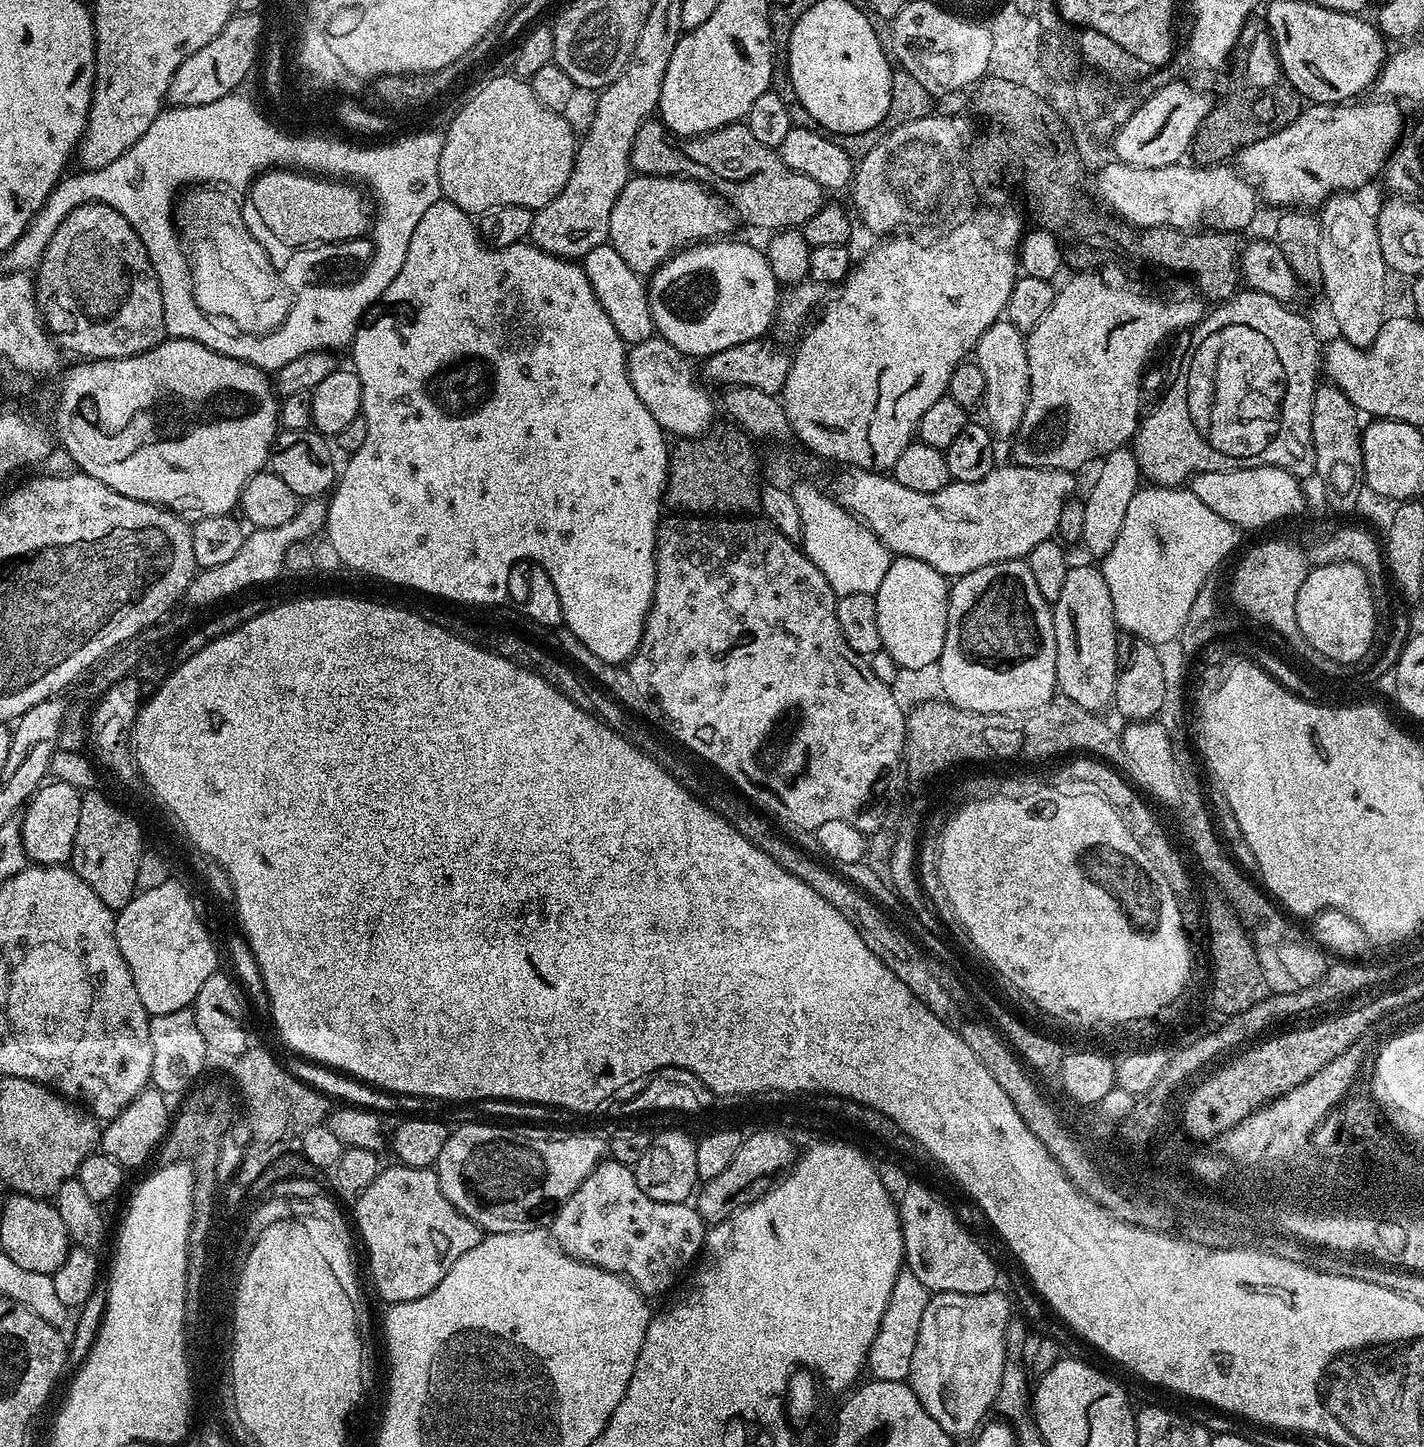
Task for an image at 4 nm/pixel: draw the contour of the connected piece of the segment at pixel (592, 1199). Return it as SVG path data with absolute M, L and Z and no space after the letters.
M611 1158L601 1160L600 1165L574 1190L574 1194L570 1194L570 1198L555 1209L551 1220L550 1236L556 1247L584 1264L593 1264L631 1280L632 1285L646 1298L662 1295L684 1271L689 1271L703 1249L706 1235L705 1222L691 1203L671 1204L646 1198L638 1186L635 1171L629 1165Z

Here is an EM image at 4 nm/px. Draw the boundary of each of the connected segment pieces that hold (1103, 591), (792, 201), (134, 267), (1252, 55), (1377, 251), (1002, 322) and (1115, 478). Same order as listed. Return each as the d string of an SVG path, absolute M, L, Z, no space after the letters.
M1076 566L1069 567L1068 573L1066 574L1066 583L1062 585L1062 594L1058 594L1058 598L1054 602L1052 621L1056 624L1054 626L1054 634L1056 635L1056 687L1059 695L1072 699L1078 706L1093 714L1099 713L1099 708L1104 708L1106 706L1108 708L1109 705L1113 703L1113 696L1115 694L1118 625L1116 622L1116 615L1114 614L1112 599L1110 598L1110 590L1104 587L1103 579L1101 579L1099 575L1088 576L1088 572L1084 568L1076 568Z
M645 119L634 138L632 166L646 176L683 176L714 186L730 201L733 213L752 228L799 229L826 202L826 190L821 184L806 178L806 174L798 174L798 170L790 170L779 151L762 146L744 122L727 124L704 136L681 138L668 131L659 119Z
M79 204L66 214L58 230L54 230L48 240L44 257L34 273L34 283L36 305L49 336L65 353L73 352L76 358L130 358L134 354L149 352L166 338L162 290L159 289L158 274L151 264L150 254L130 222L108 205Z
M1258 14L1251 15L1245 22L1230 58L1226 90L1220 98L1217 97L1202 126L1196 131L1192 158L1197 165L1225 163L1231 154L1233 157L1247 145L1284 129L1300 116L1302 97L1281 70L1272 35L1267 29L1267 19L1261 15L1258 17Z
M1337 194L1328 197L1318 212L1320 222L1320 241L1318 242L1318 266L1320 267L1320 284L1324 296L1328 299L1328 312L1336 323L1339 335L1355 348L1371 348L1378 330L1384 324L1384 291L1388 288L1390 269L1384 264L1382 246L1378 246L1378 232L1373 213L1364 209L1364 204L1356 194Z
M1007 318L995 320L986 330L986 334L982 334L982 338L976 343L974 362L982 370L982 378L986 378L982 412L988 415L987 423L997 437L1011 437L1022 422L1022 414L1028 401L1025 333L1016 329Z
M1129 447L1116 448L1103 457L1101 466L1086 498L1083 499L1085 521L1082 526L1081 545L1096 558L1102 558L1114 546L1118 533L1122 530L1127 507L1133 494L1140 487L1142 473L1137 465L1136 456Z

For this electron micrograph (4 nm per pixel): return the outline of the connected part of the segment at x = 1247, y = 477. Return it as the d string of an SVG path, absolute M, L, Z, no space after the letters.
M1263 464L1260 468L1239 468L1229 472L1199 472L1190 481L1190 490L1198 502L1203 502L1205 506L1210 506L1226 522L1236 525L1237 529L1244 528L1264 528L1267 524L1276 524L1279 520L1284 520L1287 516L1296 516L1304 508L1304 492L1300 489L1301 481L1293 476L1291 472L1281 468L1271 468Z

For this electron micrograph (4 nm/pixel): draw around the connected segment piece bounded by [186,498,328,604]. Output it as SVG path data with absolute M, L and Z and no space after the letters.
M308 498L297 507L294 518L290 522L282 522L282 526L273 528L257 528L249 531L242 542L242 550L230 558L230 562L222 562L222 566L214 566L197 571L186 593L187 603L212 604L215 600L224 600L227 596L236 596L255 584L268 584L276 575L284 572L286 549L294 546L294 542L311 541L325 531L328 522L328 500L324 498Z

